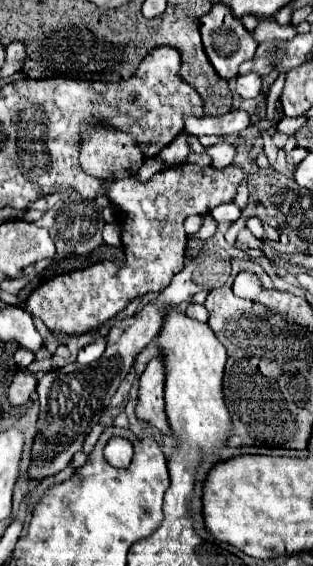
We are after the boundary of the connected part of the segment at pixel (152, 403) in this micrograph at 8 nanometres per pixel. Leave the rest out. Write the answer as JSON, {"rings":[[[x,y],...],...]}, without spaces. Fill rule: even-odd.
{"rings":[[[157,353],[147,363],[147,367],[139,379],[137,415],[139,415],[139,419],[153,423],[161,433],[169,435],[169,427],[165,423],[163,391],[165,391],[165,357],[161,353]]]}

